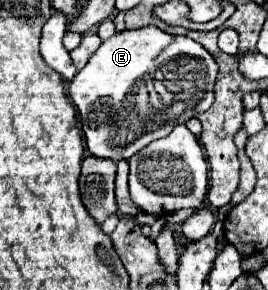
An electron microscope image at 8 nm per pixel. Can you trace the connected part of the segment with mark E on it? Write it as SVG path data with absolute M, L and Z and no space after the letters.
M145 26L137 30L123 30L103 40L87 66L79 70L69 84L69 98L79 110L83 134L91 156L111 158L115 162L127 160L143 146L157 140L161 132L165 134L165 130L151 130L151 126L145 128L147 116L137 110L137 104L133 100L127 100L127 94L131 94L131 86L137 86L139 80L147 78L147 74L153 74L155 70L159 70L159 66L167 64L179 54L191 54L193 58L203 58L203 62L207 62L207 90L211 92L219 72L217 60L191 38L167 34L157 26Z

